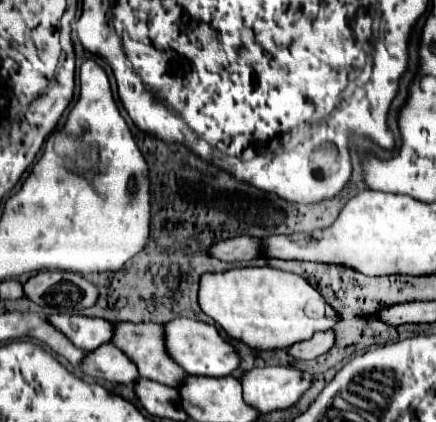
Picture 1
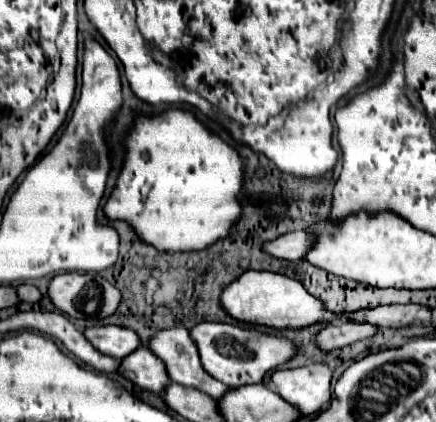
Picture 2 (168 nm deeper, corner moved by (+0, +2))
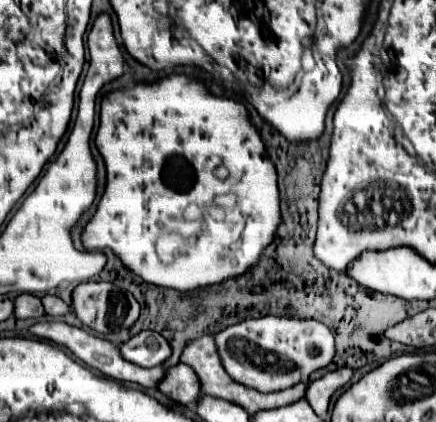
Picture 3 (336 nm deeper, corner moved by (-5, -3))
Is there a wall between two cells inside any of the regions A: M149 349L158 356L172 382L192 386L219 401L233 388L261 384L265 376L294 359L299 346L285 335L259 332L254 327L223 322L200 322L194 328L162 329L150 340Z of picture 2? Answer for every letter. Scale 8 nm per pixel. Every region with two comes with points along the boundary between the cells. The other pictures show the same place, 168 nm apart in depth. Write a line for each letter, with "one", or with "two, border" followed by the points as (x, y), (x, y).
A: two, border (190, 329), (189, 335), (195, 342), (202, 366), (211, 375), (230, 388)

